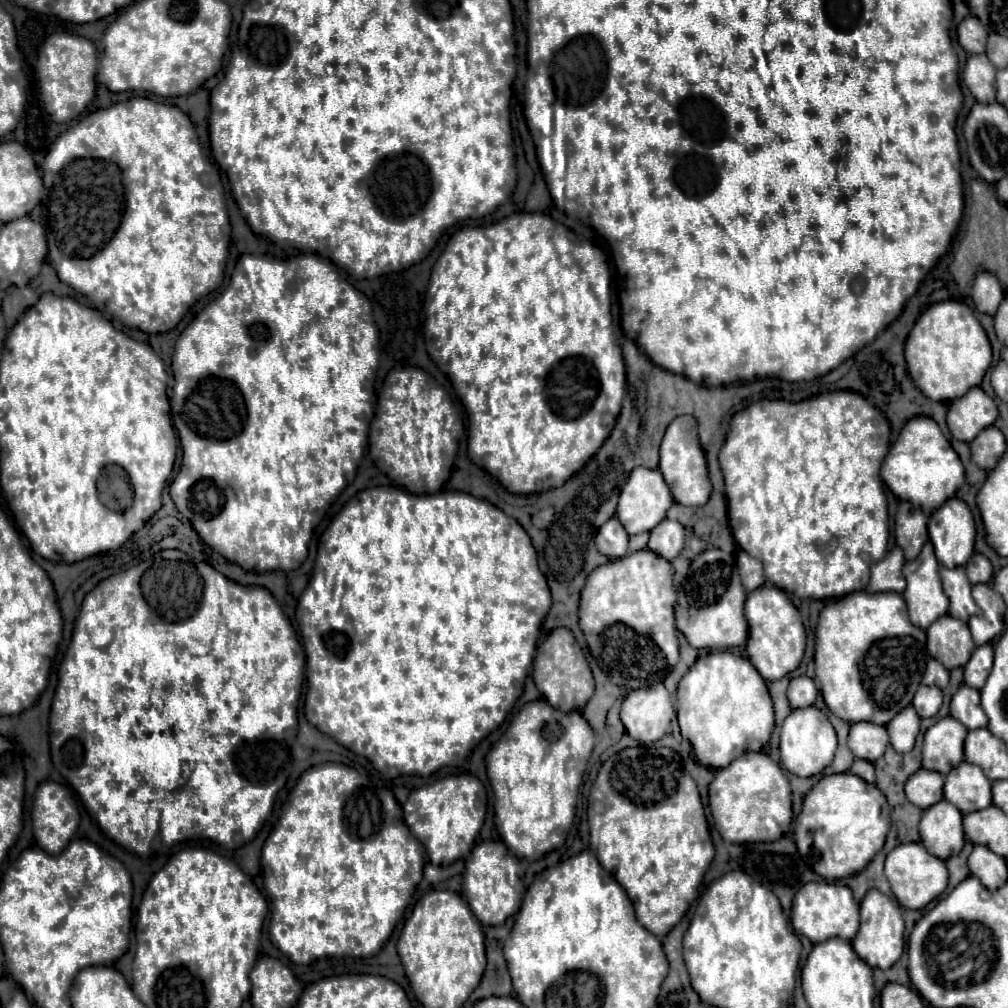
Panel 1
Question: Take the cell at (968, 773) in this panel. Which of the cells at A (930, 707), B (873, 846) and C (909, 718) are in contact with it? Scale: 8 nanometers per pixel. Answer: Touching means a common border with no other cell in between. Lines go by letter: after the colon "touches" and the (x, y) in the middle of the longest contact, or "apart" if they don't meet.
A: apart
B: apart
C: apart

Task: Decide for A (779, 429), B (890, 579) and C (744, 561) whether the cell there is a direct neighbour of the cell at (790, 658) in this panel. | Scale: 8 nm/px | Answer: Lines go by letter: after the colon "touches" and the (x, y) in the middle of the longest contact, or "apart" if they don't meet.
A: touches (781, 589)
B: apart
C: touches (757, 588)

